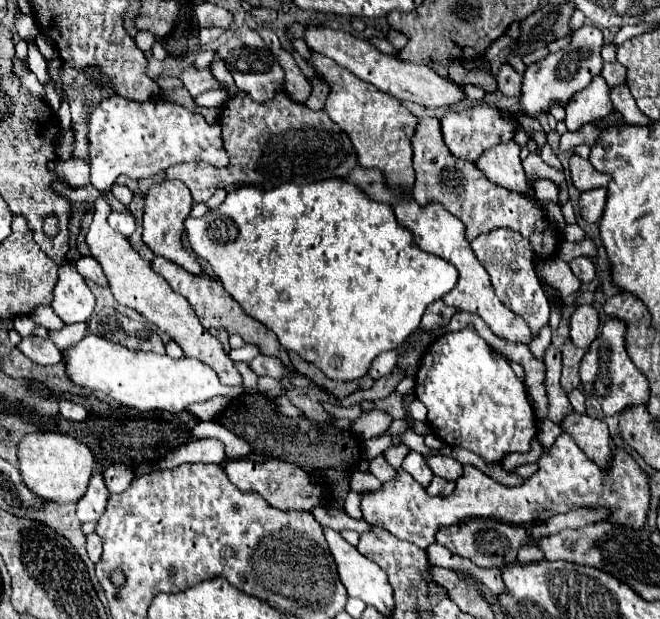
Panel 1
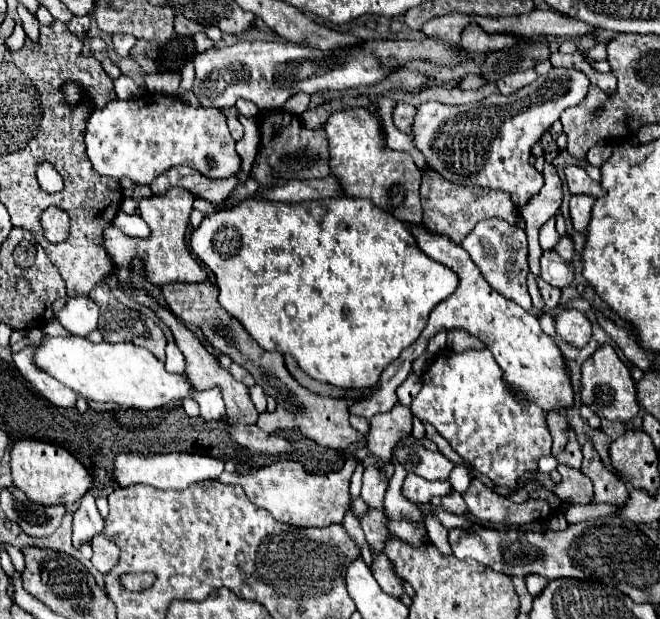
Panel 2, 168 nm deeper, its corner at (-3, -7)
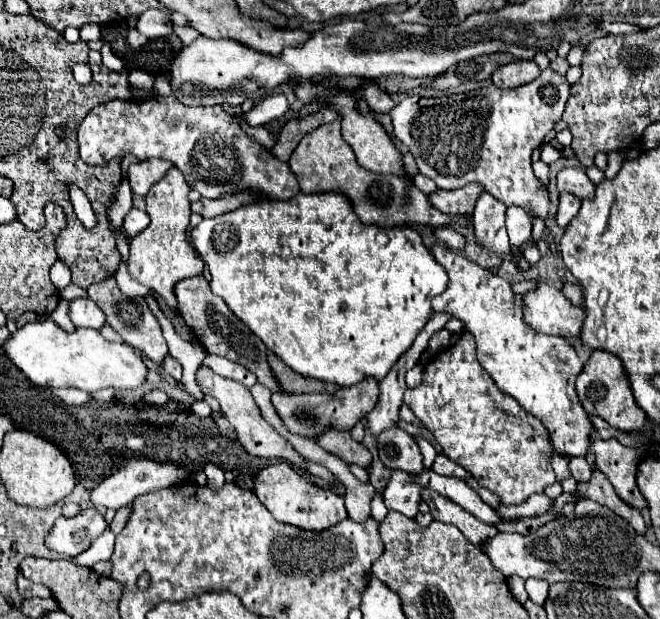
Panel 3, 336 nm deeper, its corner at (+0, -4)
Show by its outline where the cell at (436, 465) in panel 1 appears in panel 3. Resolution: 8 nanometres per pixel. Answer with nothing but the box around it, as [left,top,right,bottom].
[376,429,424,475]

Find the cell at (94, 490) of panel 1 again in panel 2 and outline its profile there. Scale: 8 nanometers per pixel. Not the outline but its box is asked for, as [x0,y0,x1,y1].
[73,494,105,548]

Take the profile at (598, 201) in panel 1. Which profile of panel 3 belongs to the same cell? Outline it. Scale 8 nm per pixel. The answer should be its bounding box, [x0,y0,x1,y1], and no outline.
[556,193,582,229]

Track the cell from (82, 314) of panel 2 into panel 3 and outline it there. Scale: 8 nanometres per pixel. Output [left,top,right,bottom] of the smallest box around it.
[70,297,104,329]

